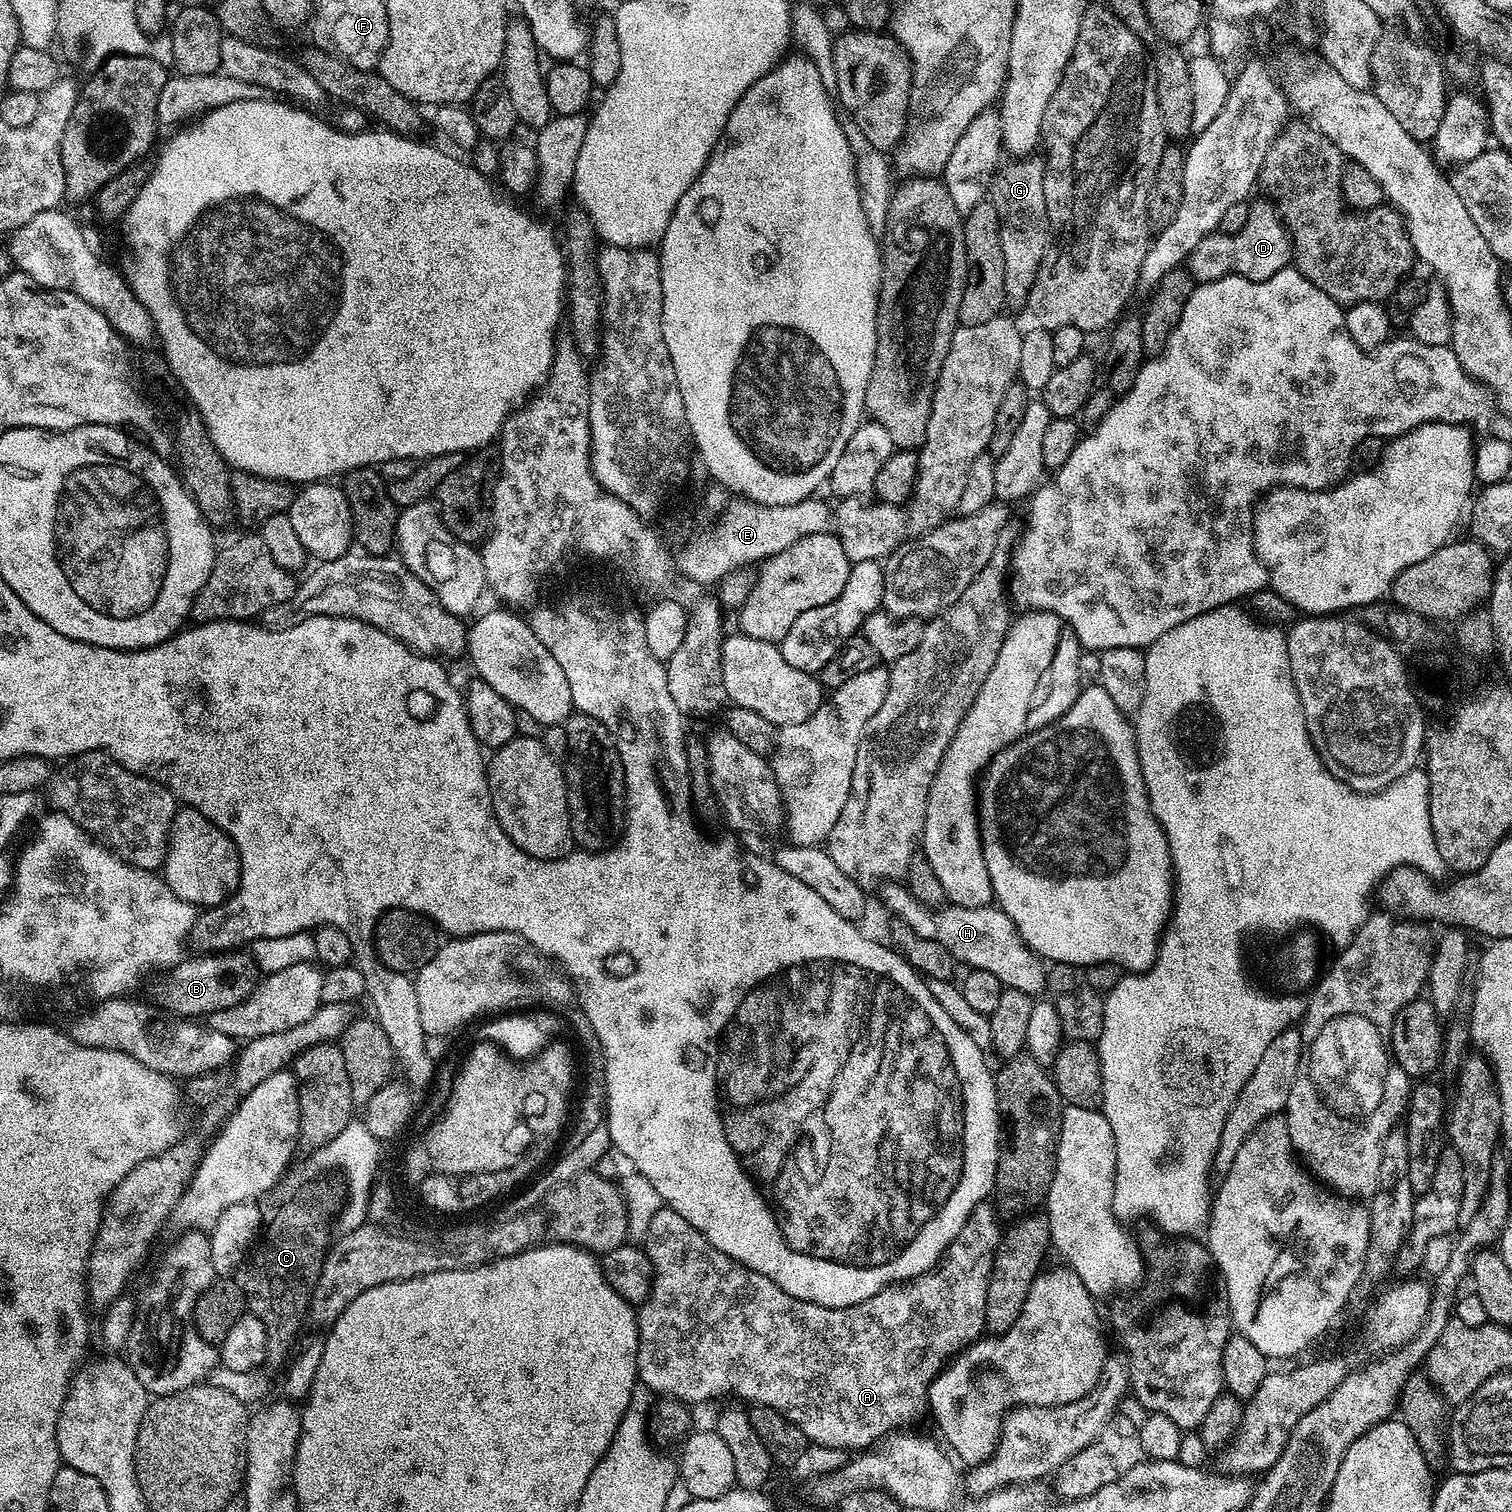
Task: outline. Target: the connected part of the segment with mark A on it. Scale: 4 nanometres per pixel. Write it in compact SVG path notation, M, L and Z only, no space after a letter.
M661 1206L658 1210L658 1214L654 1214L654 1218L647 1226L646 1231L643 1233L644 1241L642 1241L642 1247L650 1262L652 1263L652 1288L649 1290L648 1299L641 1305L639 1305L636 1314L636 1325L638 1326L638 1354L636 1355L636 1370L638 1373L638 1380L644 1388L648 1389L652 1394L659 1394L664 1398L671 1398L673 1400L679 1400L689 1406L695 1406L700 1404L703 1400L716 1400L723 1392L733 1392L736 1396L741 1396L744 1401L752 1406L759 1406L762 1408L773 1408L778 1410L778 1414L785 1416L790 1422L794 1422L794 1426L798 1426L798 1430L804 1432L804 1436L813 1445L820 1445L828 1448L841 1448L847 1450L867 1450L877 1442L885 1439L889 1434L895 1433L896 1428L899 1424L908 1424L911 1420L916 1420L920 1415L927 1413L928 1409L928 1388L932 1385L933 1378L940 1372L940 1369L947 1365L948 1361L958 1352L963 1352L968 1345L975 1342L975 1340L981 1339L985 1335L986 1329L984 1326L984 1319L986 1318L986 1286L988 1285L988 1279L990 1278L990 1270L992 1269L992 1263L994 1262L994 1254L996 1248L1000 1244L1000 1237L1002 1235L1002 1224L999 1224L998 1213L995 1207L992 1206L981 1206L975 1208L970 1214L970 1218L966 1222L966 1226L962 1226L962 1230L958 1230L958 1234L954 1238L954 1242L950 1242L950 1246L945 1250L944 1255L941 1256L939 1265L932 1269L930 1272L924 1272L920 1276L916 1276L912 1280L901 1280L898 1284L890 1284L888 1287L881 1290L878 1294L874 1294L870 1298L866 1298L862 1302L858 1302L854 1306L846 1306L845 1308L827 1308L826 1306L818 1306L814 1302L806 1302L805 1300L793 1300L790 1294L786 1294L781 1288L779 1288L774 1282L770 1282L770 1278L766 1278L762 1274L758 1274L754 1270L750 1270L746 1266L742 1266L734 1258L730 1258L726 1254L722 1254L722 1250L718 1250L709 1240L705 1238L703 1234L697 1230L694 1226L690 1226L690 1222L686 1222L686 1218L682 1218L682 1214L678 1214L673 1208L667 1206Z

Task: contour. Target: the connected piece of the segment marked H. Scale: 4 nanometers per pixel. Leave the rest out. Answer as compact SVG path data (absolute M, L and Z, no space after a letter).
M884 882L879 885L880 900L893 913L893 917L906 922L918 938L937 940L951 954L953 961L960 960L969 969L990 970L990 974L1003 982L1005 988L1022 990L1036 998L1047 989L1048 968L1038 953L1024 941L1019 929L998 906L967 908L949 903L943 907L924 905L912 894L904 882Z

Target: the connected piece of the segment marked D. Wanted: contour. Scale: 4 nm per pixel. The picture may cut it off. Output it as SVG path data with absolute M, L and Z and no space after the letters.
M1267 198L1255 200L1253 199L1249 203L1249 217L1242 230L1234 234L1214 231L1206 238L1202 238L1202 242L1198 242L1198 246L1194 246L1194 250L1188 255L1186 261L1186 271L1196 284L1214 282L1223 276L1241 276L1251 280L1265 280L1278 274L1278 270L1289 267L1292 258L1292 240L1288 237L1288 230L1276 212L1275 204Z

